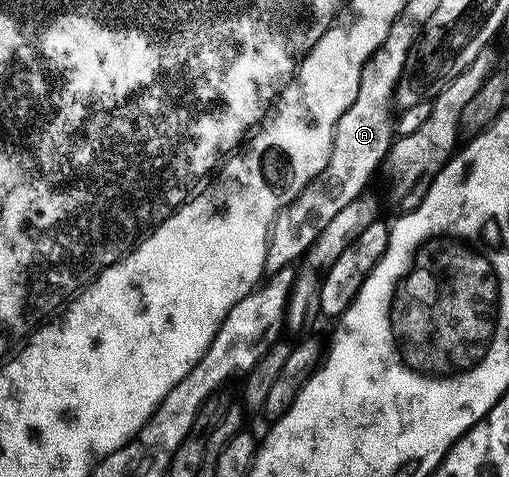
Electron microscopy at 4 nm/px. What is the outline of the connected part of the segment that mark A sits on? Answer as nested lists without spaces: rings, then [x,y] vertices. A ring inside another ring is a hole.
[[[391,20],[384,43],[380,43],[378,50],[366,60],[352,107],[348,107],[348,111],[344,111],[344,115],[340,115],[340,119],[334,124],[334,142],[328,167],[324,167],[324,171],[320,171],[320,175],[316,175],[316,179],[312,179],[312,183],[302,189],[301,195],[280,210],[270,226],[270,239],[266,243],[267,274],[279,273],[305,257],[320,231],[328,227],[331,219],[343,207],[348,207],[352,199],[367,192],[366,184],[381,170],[382,162],[386,160],[386,154],[395,140],[396,132],[394,133],[394,125],[390,122],[390,104],[395,104],[398,80],[412,56],[410,48],[421,35],[422,31],[412,29],[408,33],[396,33],[396,22]]]

